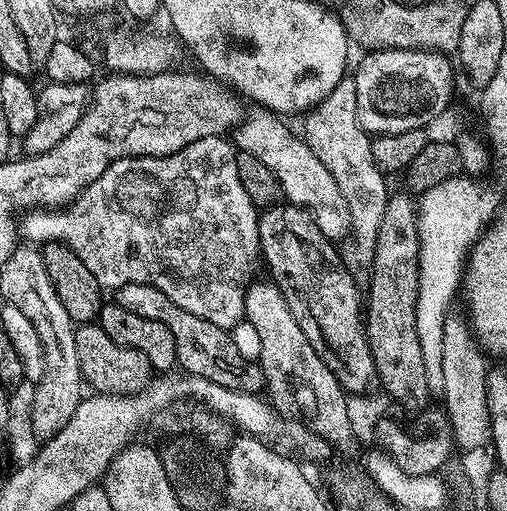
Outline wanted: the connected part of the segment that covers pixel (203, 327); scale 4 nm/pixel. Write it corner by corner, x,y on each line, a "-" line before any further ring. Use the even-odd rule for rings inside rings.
132,283
116,288
115,302
123,305
123,309
131,309
131,313
139,313
139,317
157,319
171,331
175,339
177,367
186,375
207,377
207,381
215,381
215,385
223,385
227,389
242,391
248,395
256,395
265,391
265,374
261,372
260,362
244,359
237,348
230,332
219,325
211,325
211,321
203,321
203,317
195,317
195,313
187,313
179,309
159,289
146,283

